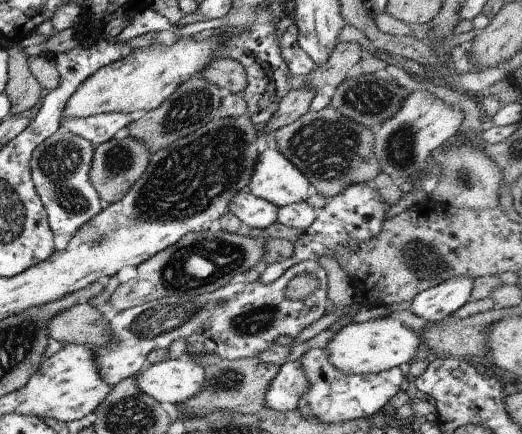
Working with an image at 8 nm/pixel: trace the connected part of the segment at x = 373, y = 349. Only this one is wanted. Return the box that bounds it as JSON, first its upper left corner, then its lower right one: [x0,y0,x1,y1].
[325,315,423,375]

